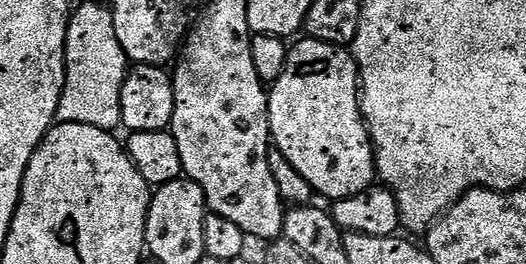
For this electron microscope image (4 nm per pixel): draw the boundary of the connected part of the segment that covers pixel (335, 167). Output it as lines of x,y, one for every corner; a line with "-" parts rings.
297,39
297,44
289,47
286,70
282,70
282,78
268,92
268,131
271,143
310,182
313,193
321,192
335,202
362,194
377,179
376,153
372,151
372,139
360,109
360,67
347,47
303,39

